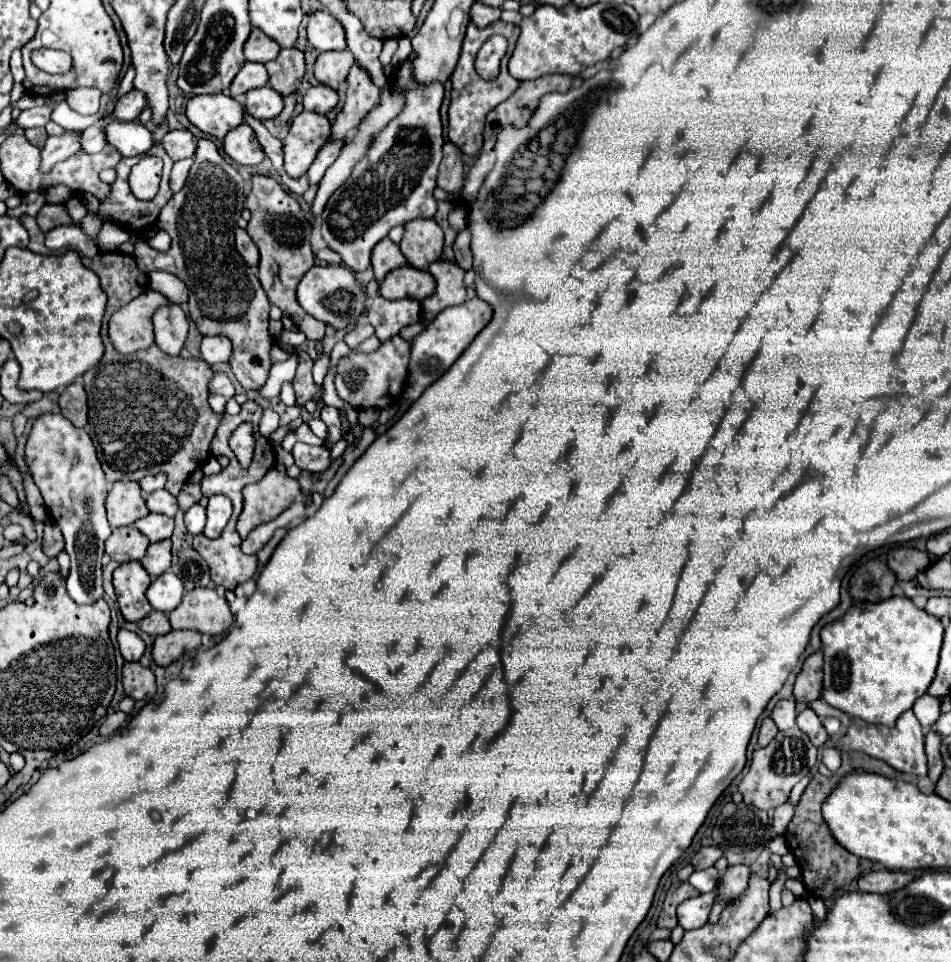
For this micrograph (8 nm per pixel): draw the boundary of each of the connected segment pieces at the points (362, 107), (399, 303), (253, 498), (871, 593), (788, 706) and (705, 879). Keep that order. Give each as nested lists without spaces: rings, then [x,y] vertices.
[[[358,64],[350,68],[346,82],[346,102],[332,126],[334,138],[344,138],[346,132],[354,132],[380,98],[380,90],[372,84],[372,80],[368,80],[368,72],[364,72],[364,68],[360,68]]]
[[[374,298],[368,306],[368,320],[376,328],[380,342],[396,336],[404,326],[420,322],[420,302],[416,300],[386,300]]]
[[[274,464],[266,472],[264,480],[246,485],[242,493],[244,506],[238,518],[238,534],[246,538],[250,530],[264,522],[270,522],[284,512],[282,498],[284,508],[292,506],[292,500],[300,498],[300,486],[298,480],[286,476],[286,468],[282,464]]]
[[[870,560],[852,574],[850,596],[856,602],[882,602],[892,596],[894,582],[896,576],[884,562]]]
[[[780,700],[772,710],[772,720],[776,722],[778,730],[788,730],[796,726],[796,702],[794,700]]]
[[[706,868],[706,870],[694,872],[688,882],[690,882],[698,892],[712,892],[712,890],[716,888],[716,884],[718,884],[718,878],[720,878],[720,874],[718,874],[716,868]]]

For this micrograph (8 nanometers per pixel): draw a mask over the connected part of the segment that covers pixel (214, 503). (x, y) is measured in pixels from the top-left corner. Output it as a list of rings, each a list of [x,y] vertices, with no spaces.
[[[216,494],[208,502],[208,522],[204,528],[204,536],[216,538],[224,530],[232,516],[232,502],[224,494]]]

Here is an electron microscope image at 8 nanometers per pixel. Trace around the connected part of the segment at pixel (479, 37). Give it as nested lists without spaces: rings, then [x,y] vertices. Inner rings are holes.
[[[494,22],[486,28],[476,28],[474,24],[468,24],[468,30],[466,30],[466,36],[464,36],[464,42],[462,42],[462,54],[460,54],[460,60],[456,64],[456,70],[452,74],[452,104],[450,104],[450,110],[448,110],[448,116],[450,116],[450,126],[448,126],[448,138],[460,148],[460,152],[468,154],[468,156],[476,156],[478,150],[482,148],[482,132],[484,132],[484,120],[486,120],[486,114],[498,106],[500,102],[504,102],[508,96],[514,94],[514,90],[518,88],[518,80],[512,78],[508,74],[508,58],[514,50],[514,44],[518,40],[518,34],[520,34],[520,28],[514,26],[514,24],[506,24],[506,22]],[[494,34],[502,34],[506,40],[508,40],[508,52],[504,56],[504,62],[500,66],[500,80],[482,80],[476,72],[476,54],[480,50],[480,46]]]

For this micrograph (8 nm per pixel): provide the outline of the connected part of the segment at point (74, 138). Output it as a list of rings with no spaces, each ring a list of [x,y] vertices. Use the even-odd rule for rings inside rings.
[[[66,130],[62,136],[50,136],[42,148],[42,170],[48,172],[56,162],[70,158],[80,150],[80,132]]]

